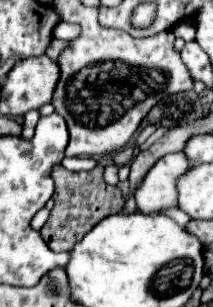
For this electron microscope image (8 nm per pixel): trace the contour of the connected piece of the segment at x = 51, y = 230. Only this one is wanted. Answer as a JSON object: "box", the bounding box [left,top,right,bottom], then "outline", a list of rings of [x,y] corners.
{"box":[40,160,124,252],"outline":[[[100,160],[98,168],[92,172],[68,172],[62,166],[56,166],[52,170],[52,178],[56,182],[54,192],[54,208],[50,212],[50,220],[42,226],[40,234],[50,250],[54,252],[68,252],[72,250],[80,238],[84,238],[84,232],[92,228],[92,224],[98,224],[104,216],[110,216],[112,212],[120,212],[124,206],[124,196],[118,186],[108,186],[102,180],[104,172],[104,160]]]}

